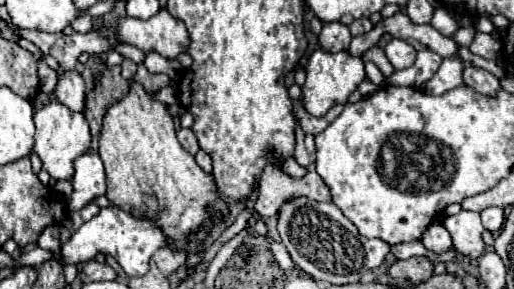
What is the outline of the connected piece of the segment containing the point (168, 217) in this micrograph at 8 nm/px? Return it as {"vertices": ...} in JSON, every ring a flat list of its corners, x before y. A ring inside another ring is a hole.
{"vertices":[[123,58,121,76,129,80,129,90,123,98,107,108,103,114,103,126,99,134,99,156,107,174,109,202,125,206,129,210,165,210,161,214,161,228,169,234,171,244,183,250,185,238,195,232,203,222,215,220,217,212,225,214,227,206,217,198,215,180,205,174,195,158,179,144,175,136,175,120,169,108,147,94,145,88,135,80,137,64]]}

